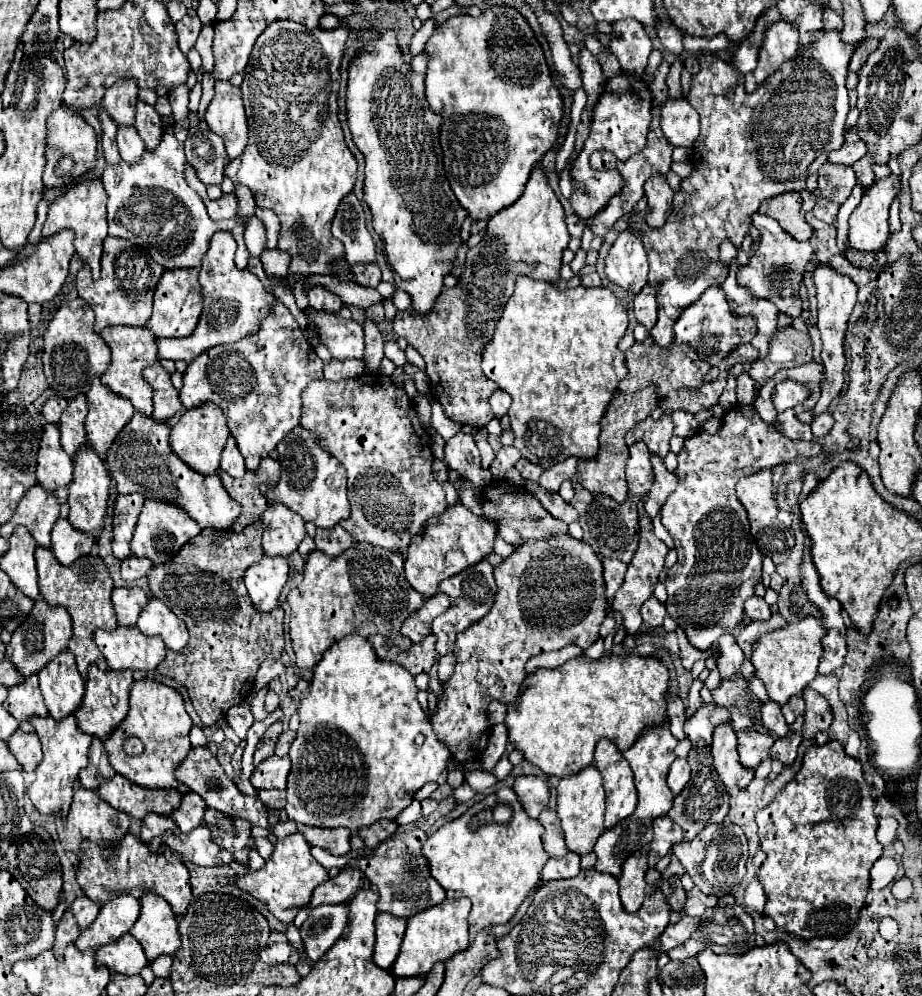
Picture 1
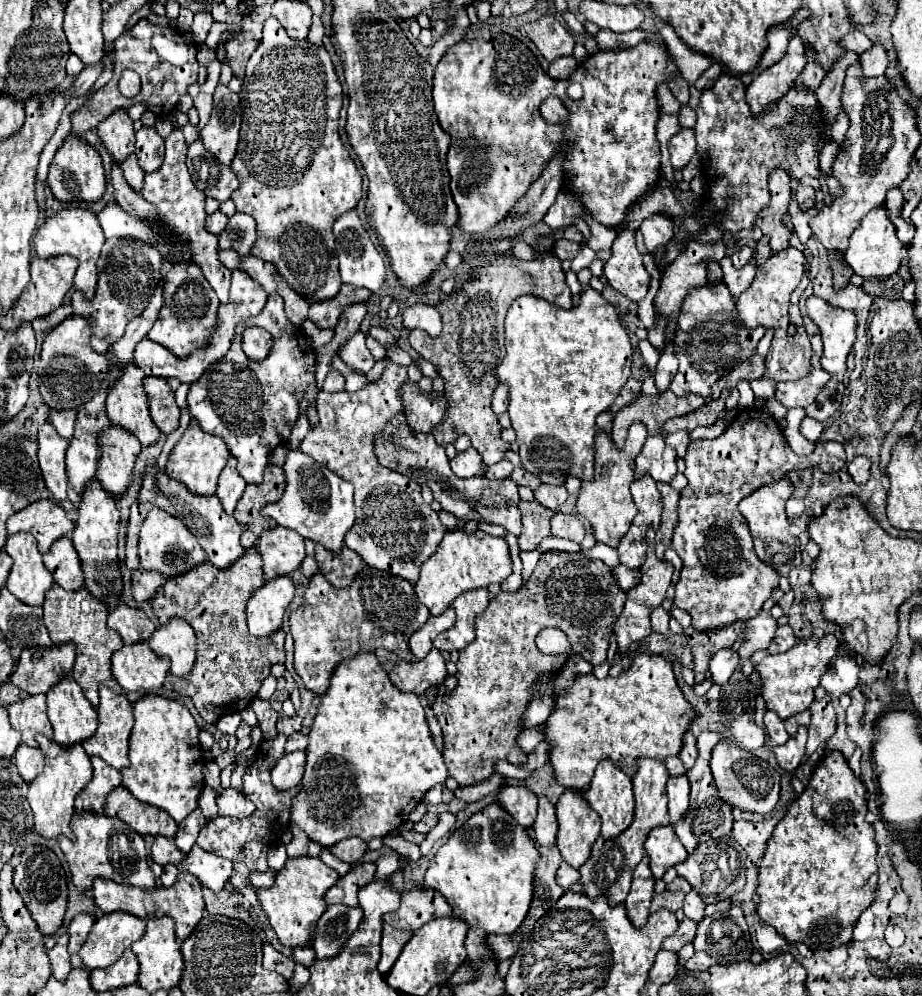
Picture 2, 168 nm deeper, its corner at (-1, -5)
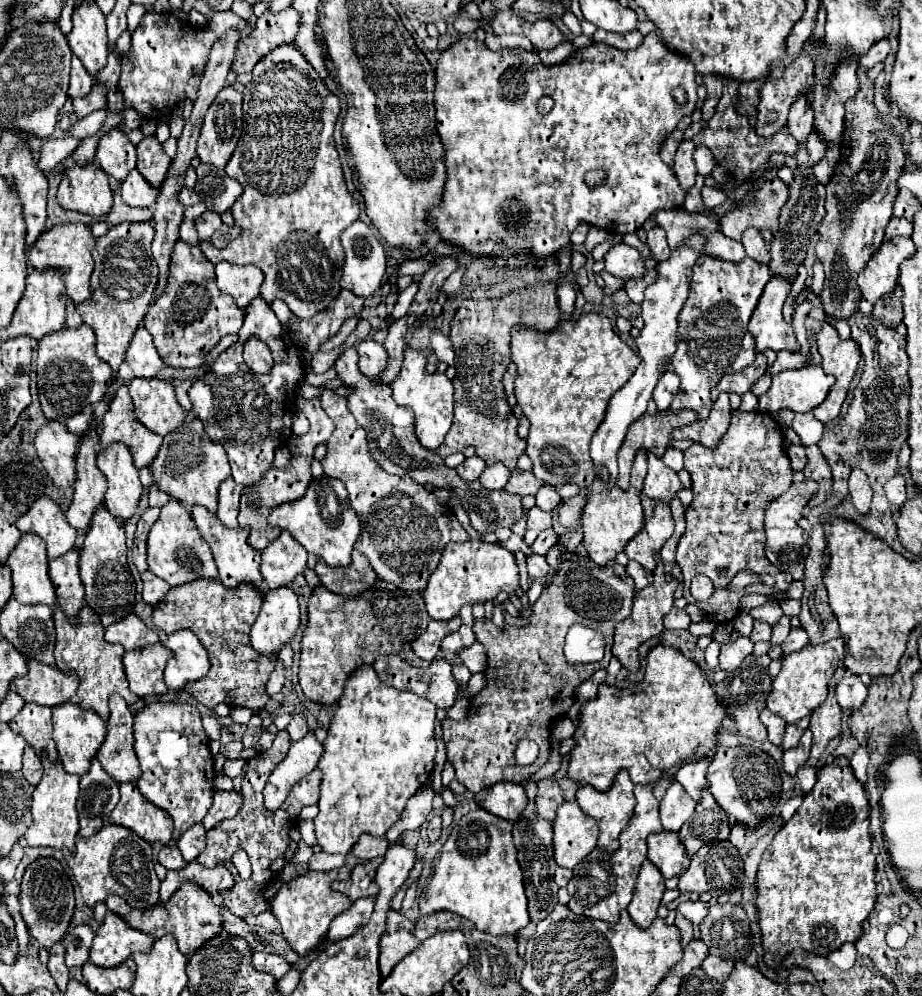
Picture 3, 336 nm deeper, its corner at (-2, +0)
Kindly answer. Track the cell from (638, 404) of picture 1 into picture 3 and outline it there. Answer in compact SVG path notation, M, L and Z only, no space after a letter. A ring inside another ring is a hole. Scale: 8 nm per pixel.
M641 450L635 458L633 472L631 472L631 488L621 490L619 486L607 488L603 484L605 480L593 480L589 486L589 498L581 516L581 528L583 528L583 546L587 550L587 556L597 564L605 566L609 560L615 560L619 552L623 552L625 544L643 528L643 508L641 508L641 490L643 480L647 474L647 454Z

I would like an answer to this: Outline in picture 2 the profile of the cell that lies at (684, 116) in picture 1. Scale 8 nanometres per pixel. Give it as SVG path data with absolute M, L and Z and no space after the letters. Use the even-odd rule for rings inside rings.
M680 127L680 131L670 139L670 157L672 167L682 169L696 153L696 135L694 129Z

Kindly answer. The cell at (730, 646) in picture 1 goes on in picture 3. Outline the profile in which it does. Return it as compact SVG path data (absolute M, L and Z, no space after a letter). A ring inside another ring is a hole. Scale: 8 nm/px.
M741 636L741 638L737 638L735 642L725 644L725 646L721 648L719 668L731 672L731 670L735 670L735 668L743 662L743 658L749 656L751 652L753 652L753 642L751 642L749 638L745 638L745 636Z

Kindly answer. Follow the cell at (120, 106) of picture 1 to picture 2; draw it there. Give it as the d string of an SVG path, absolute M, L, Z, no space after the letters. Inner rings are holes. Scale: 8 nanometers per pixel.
M116 109L100 121L98 135L116 163L122 163L130 153L134 153L134 121L128 117L126 109Z

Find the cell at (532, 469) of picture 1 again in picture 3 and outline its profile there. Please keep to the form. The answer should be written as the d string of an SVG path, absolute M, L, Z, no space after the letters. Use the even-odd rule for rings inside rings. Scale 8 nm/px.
M515 468L507 486L505 486L505 490L523 498L523 496L535 496L541 486L543 486L543 482L537 480L533 476L533 472L525 472L521 468Z

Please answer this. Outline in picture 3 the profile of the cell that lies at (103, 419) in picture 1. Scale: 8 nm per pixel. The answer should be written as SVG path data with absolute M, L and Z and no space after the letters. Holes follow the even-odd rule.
M111 444L109 448L101 450L101 454L97 456L97 468L103 472L103 476L107 478L107 484L109 484L107 494L105 494L105 508L117 520L129 520L135 514L135 508L137 508L141 494L143 494L143 488L139 482L139 470L133 466L129 448L123 444Z

